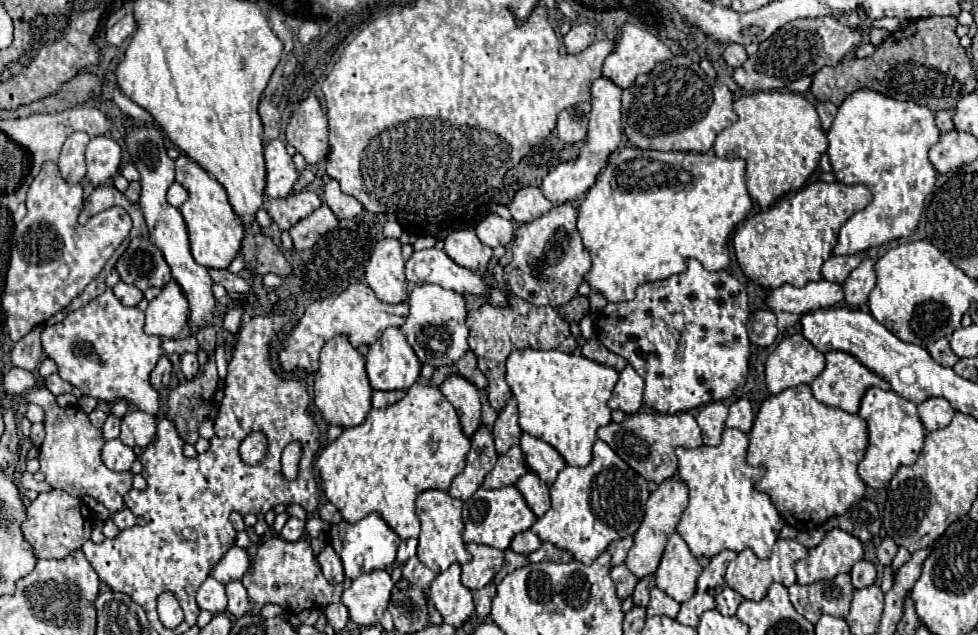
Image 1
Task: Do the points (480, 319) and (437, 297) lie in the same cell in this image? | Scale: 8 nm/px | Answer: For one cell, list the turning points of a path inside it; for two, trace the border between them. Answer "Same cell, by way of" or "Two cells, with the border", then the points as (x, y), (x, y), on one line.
Two cells, with the border (469, 312), (467, 318), (467, 326), (469, 329), (469, 350)

